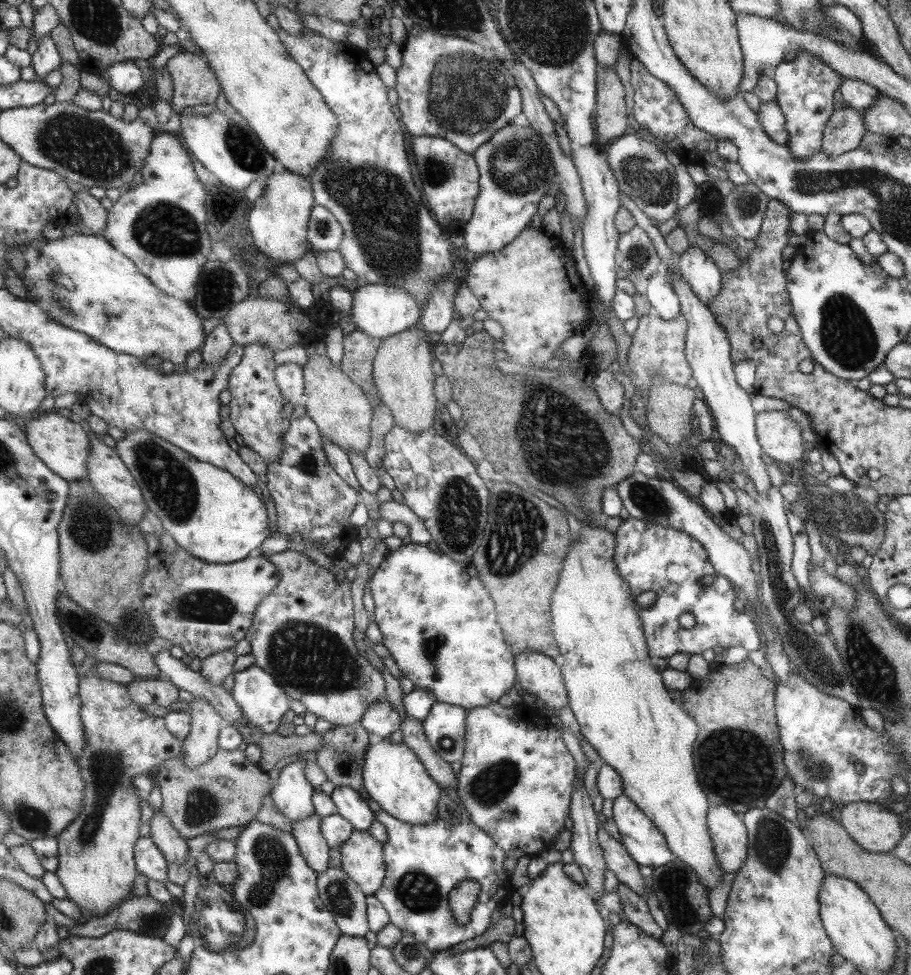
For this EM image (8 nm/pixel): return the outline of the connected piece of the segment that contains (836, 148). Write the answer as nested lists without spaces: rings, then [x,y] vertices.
[[[848,107],[834,112],[834,119],[825,128],[822,151],[838,156],[860,146],[867,132],[862,113]]]

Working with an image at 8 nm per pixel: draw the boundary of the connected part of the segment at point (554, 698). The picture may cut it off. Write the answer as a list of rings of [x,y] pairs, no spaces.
[[[536,652],[521,653],[517,656],[517,675],[522,688],[550,709],[554,708],[560,715],[561,708],[568,705],[569,700],[559,661]]]

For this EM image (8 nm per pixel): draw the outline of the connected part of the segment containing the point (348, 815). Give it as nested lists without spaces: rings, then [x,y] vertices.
[[[336,786],[331,797],[337,813],[346,818],[355,830],[368,830],[376,814],[370,809],[365,794],[356,792],[350,786]]]

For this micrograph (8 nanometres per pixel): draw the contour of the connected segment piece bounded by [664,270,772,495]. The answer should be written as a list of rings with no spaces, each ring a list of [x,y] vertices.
[[[664,271],[668,280],[670,280],[670,284],[672,284],[672,288],[674,288],[674,292],[678,294],[681,314],[689,321],[685,354],[690,368],[694,371],[694,380],[698,383],[697,390],[706,401],[706,405],[708,405],[708,409],[714,417],[720,438],[736,450],[738,458],[740,457],[740,460],[742,460],[742,470],[752,479],[758,494],[766,495],[768,489],[772,487],[772,482],[768,474],[767,464],[762,461],[764,449],[757,435],[757,412],[752,407],[750,393],[737,384],[735,364],[733,357],[730,356],[731,346],[728,333],[724,331],[722,324],[718,323],[714,313],[710,311],[709,305],[698,299],[698,295],[692,291],[690,283],[682,277],[680,271],[678,273]]]

